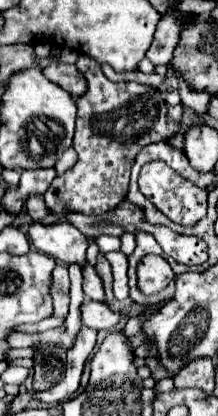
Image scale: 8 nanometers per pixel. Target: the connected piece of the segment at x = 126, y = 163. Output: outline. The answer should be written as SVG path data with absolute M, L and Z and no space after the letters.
M86 54L79 55L76 66L88 82L86 94L76 100L78 120L74 150L78 152L78 162L50 184L44 198L48 208L56 214L76 210L80 214L98 216L124 200L136 154L152 142L164 142L174 136L178 124L166 120L166 102L160 90L130 80L110 82L102 74L100 64Z

